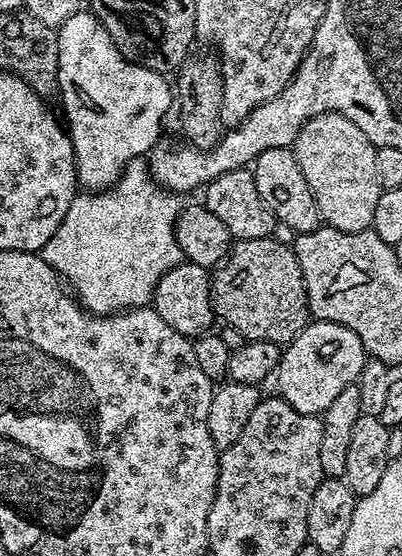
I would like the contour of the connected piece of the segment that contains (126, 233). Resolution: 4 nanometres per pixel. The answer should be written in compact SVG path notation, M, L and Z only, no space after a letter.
M144 162L125 164L125 172L112 187L96 193L78 193L73 196L67 217L55 229L51 241L43 249L47 265L51 265L67 284L78 303L95 315L111 315L130 307L152 304L155 285L167 269L183 262L179 241L175 241L175 225L183 206L180 194L166 191L150 175Z

